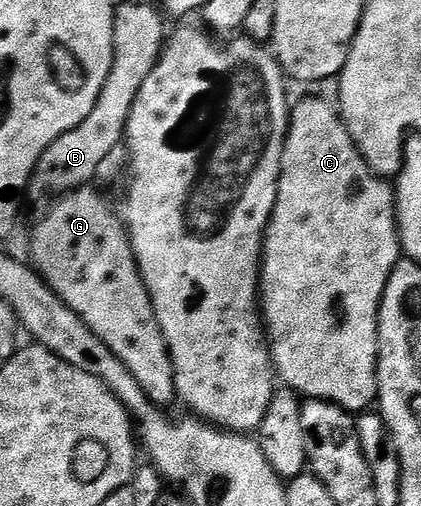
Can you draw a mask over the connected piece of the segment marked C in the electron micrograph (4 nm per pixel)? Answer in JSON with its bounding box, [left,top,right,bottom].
[260,97,400,415]

